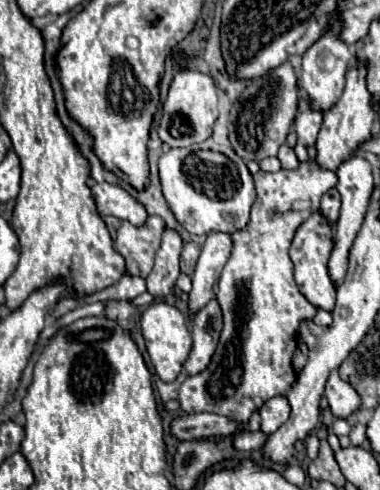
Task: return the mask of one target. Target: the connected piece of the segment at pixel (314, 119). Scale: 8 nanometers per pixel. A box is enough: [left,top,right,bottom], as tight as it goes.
[295,108,323,146]

